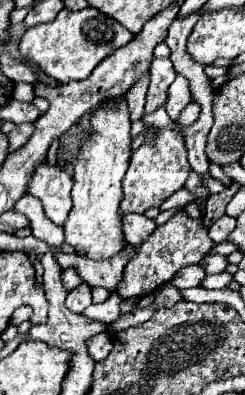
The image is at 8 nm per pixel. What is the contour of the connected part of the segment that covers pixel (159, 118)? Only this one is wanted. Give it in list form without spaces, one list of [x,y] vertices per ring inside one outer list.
[[[162,106],[161,108],[157,109],[155,112],[144,116],[143,117],[143,124],[151,125],[153,128],[166,128],[169,126],[169,128],[179,128],[174,121],[172,121],[166,110],[165,107]]]

